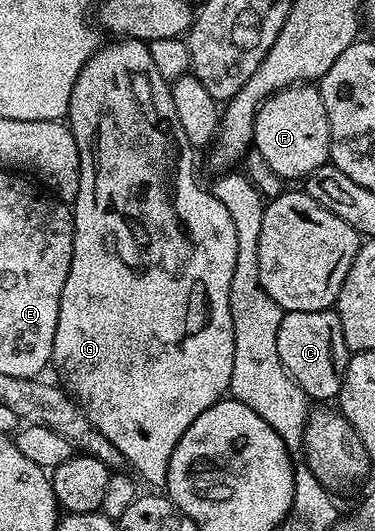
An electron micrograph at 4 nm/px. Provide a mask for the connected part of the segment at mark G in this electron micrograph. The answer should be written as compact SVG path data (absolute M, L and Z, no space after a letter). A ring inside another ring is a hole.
M127 38L113 41L112 45L103 45L97 49L96 53L88 60L86 66L78 74L78 78L74 82L74 90L71 91L70 106L66 117L67 123L72 131L74 140L77 143L78 154L80 155L80 181L78 182L78 194L75 203L71 205L72 209L72 257L70 258L70 274L66 274L66 286L62 286L62 298L58 306L58 330L54 330L54 350L52 351L52 364L55 367L60 367L60 380L64 391L68 396L74 398L79 404L81 411L84 412L85 418L95 426L102 434L106 434L106 438L110 438L110 442L114 442L117 450L124 455L127 467L132 467L131 471L135 473L141 481L145 480L148 484L153 484L153 489L160 490L168 483L168 467L170 466L170 454L174 454L174 446L178 446L178 442L182 438L182 434L186 434L186 430L190 430L194 418L198 418L198 414L202 414L206 410L210 410L210 406L214 406L220 400L225 399L228 387L230 386L230 374L234 374L234 322L230 314L230 282L234 278L234 262L238 258L238 237L234 234L234 222L230 218L226 206L222 206L222 202L218 202L218 198L214 198L211 191L207 187L204 188L196 181L196 164L192 161L194 149L192 143L186 138L185 131L182 130L181 122L178 121L178 112L174 107L171 85L158 70L157 63L154 62L151 47L140 40L129 40Z

